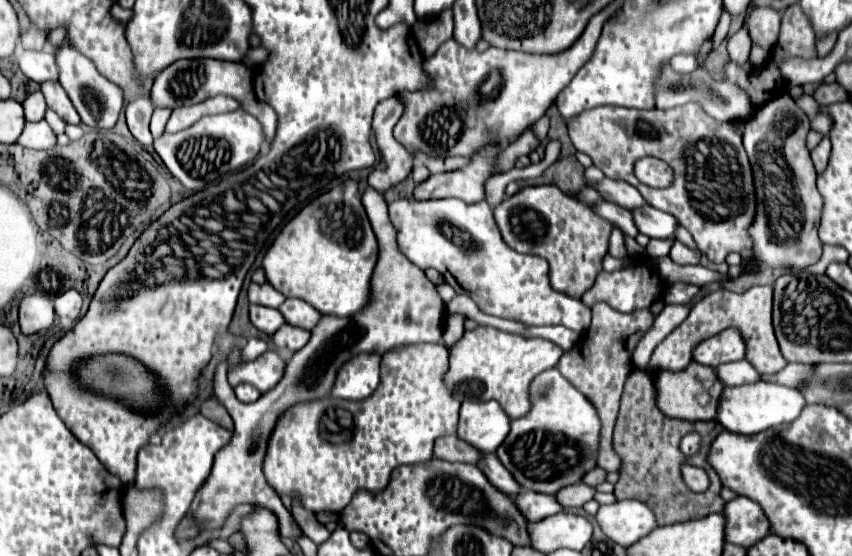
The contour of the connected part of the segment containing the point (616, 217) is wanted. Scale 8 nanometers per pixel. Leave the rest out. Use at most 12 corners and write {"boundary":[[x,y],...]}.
{"boundary":[[598,200],[594,212],[636,238],[638,230],[630,210]]}

